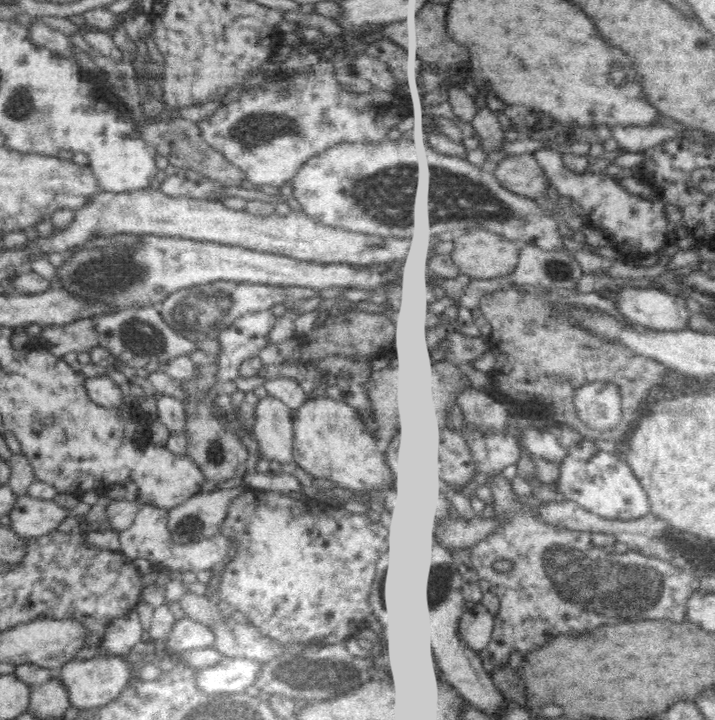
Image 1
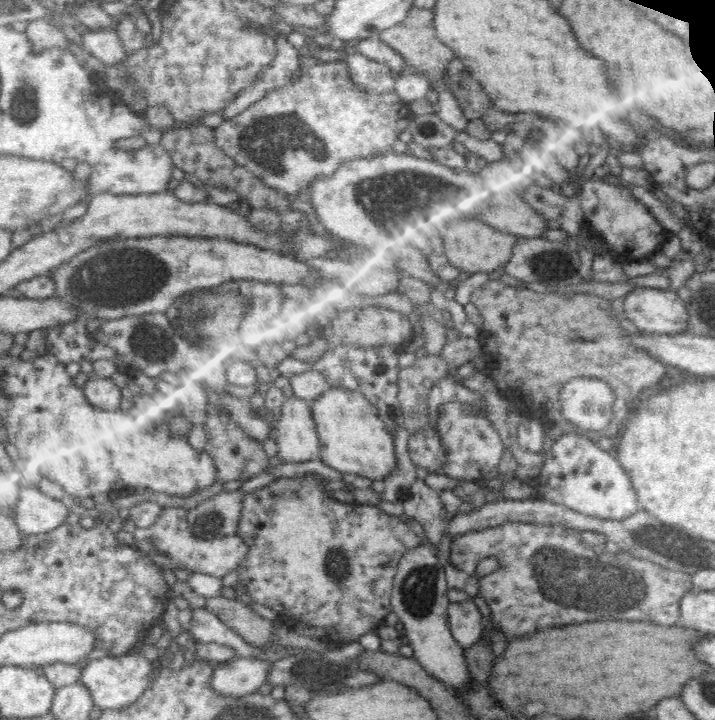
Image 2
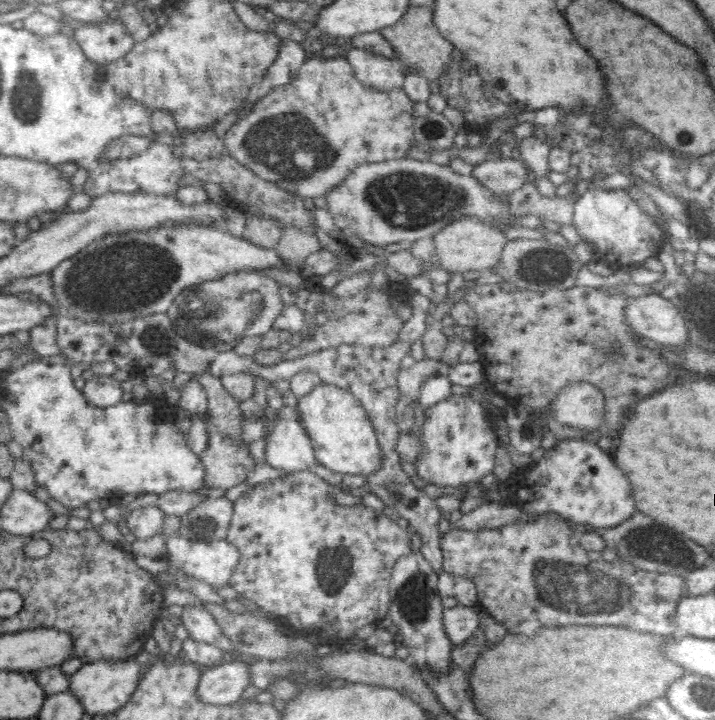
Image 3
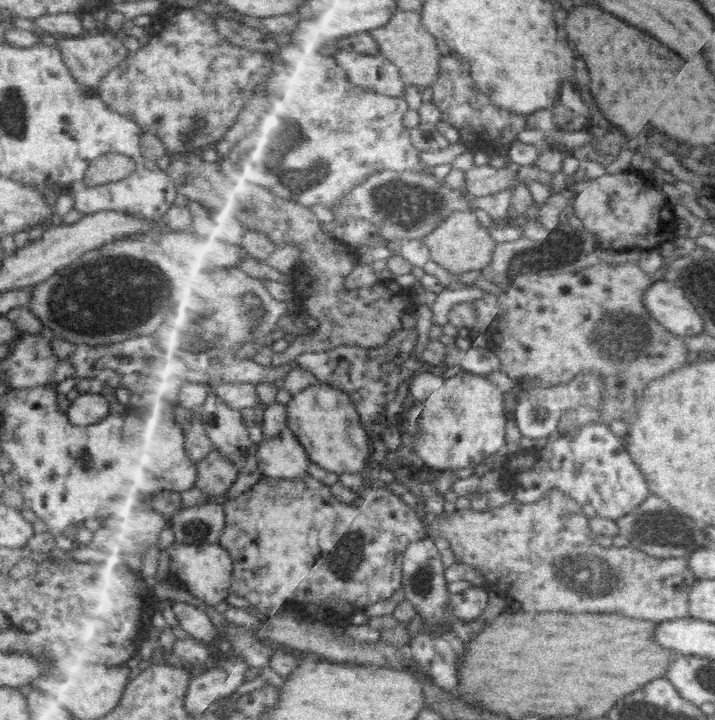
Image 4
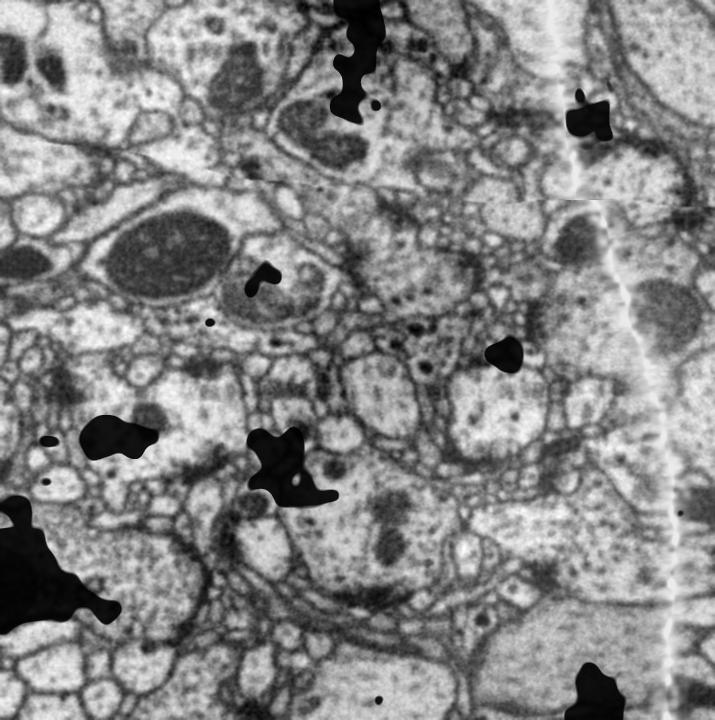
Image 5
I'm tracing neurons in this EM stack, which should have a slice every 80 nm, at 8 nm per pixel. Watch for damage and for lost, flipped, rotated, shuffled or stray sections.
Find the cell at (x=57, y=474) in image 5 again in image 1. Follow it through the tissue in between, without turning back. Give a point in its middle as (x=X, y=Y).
(x=32, y=518)

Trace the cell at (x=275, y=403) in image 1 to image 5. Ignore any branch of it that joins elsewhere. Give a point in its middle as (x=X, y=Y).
(x=343, y=433)

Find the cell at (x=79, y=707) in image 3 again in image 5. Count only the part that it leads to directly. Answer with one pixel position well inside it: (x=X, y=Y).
(x=102, y=700)

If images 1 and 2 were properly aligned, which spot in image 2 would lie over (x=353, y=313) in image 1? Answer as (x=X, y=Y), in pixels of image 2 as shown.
(x=372, y=310)

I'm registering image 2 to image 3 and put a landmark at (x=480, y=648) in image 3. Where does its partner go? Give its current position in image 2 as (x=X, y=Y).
(x=485, y=645)

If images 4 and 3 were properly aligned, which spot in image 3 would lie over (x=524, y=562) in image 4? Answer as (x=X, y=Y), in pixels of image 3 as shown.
(x=514, y=578)

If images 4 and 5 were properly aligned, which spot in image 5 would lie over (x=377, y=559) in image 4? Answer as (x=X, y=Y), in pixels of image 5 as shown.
(x=421, y=549)

